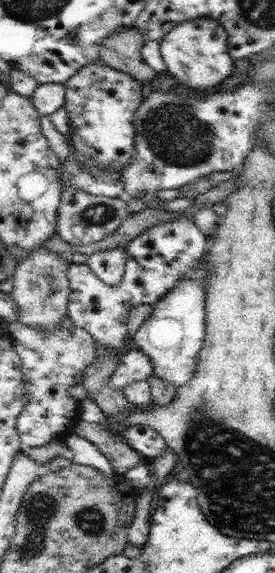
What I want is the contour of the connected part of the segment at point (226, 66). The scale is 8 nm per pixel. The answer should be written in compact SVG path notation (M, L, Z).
M200 17L172 26L160 40L160 53L165 61L165 68L180 84L208 89L219 85L232 73L235 61L228 54L226 45L228 34L224 26L216 19Z

